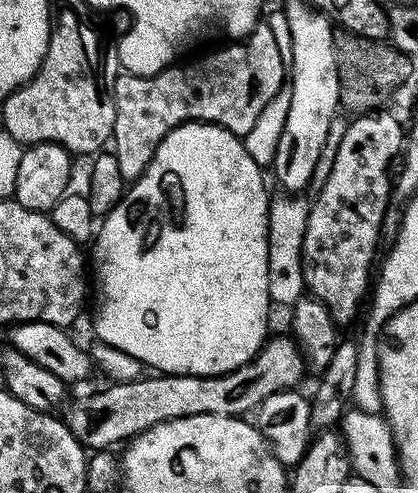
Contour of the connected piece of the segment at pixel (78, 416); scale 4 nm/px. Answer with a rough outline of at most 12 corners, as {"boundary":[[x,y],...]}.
{"boundary":[[288,335],[221,377],[170,373],[109,384],[66,424],[108,451],[158,423],[243,418],[295,388]]}

